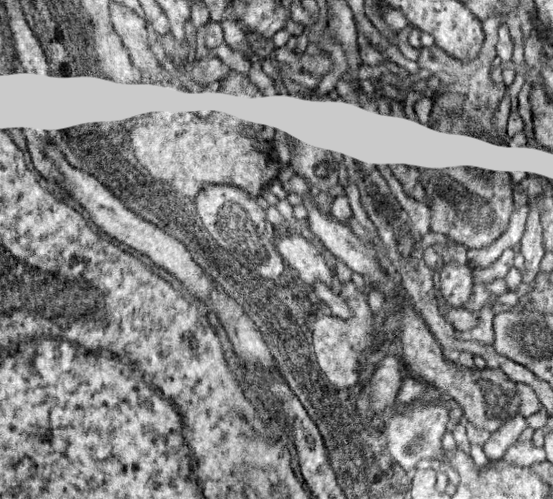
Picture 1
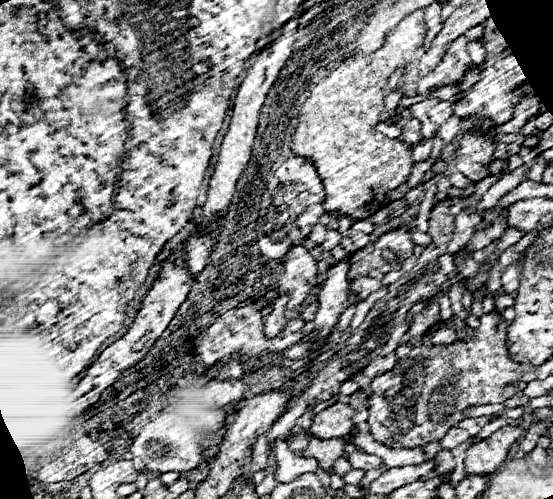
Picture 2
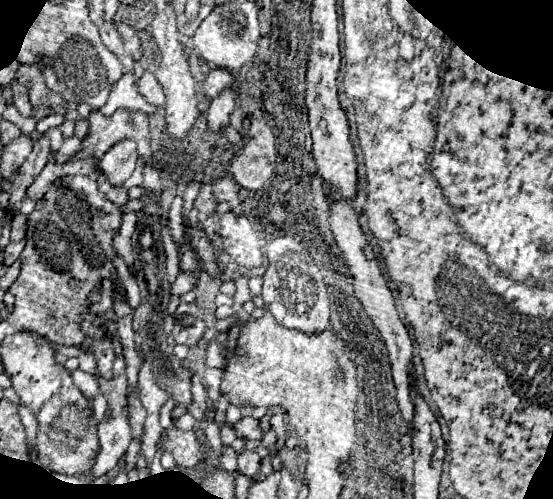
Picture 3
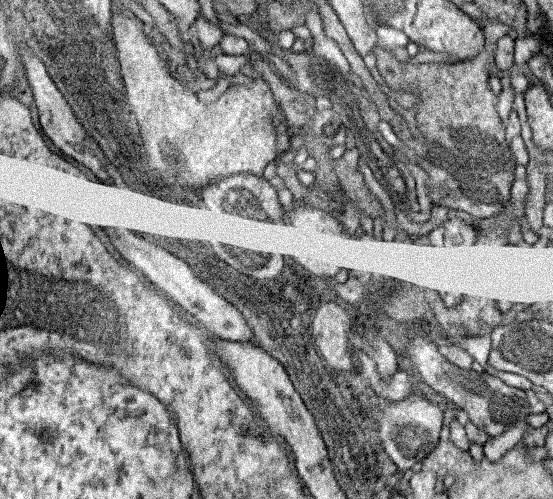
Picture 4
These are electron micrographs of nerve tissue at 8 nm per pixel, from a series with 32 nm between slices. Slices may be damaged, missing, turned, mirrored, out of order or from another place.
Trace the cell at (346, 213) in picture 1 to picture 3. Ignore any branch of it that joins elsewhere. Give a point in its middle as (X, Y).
(184, 283)

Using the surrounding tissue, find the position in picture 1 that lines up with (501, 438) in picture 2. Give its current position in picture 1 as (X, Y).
(537, 101)

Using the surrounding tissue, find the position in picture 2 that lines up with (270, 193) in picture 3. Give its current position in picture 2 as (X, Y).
(244, 296)

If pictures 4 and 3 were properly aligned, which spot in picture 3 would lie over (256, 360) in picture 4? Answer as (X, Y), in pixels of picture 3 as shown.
(334, 172)

